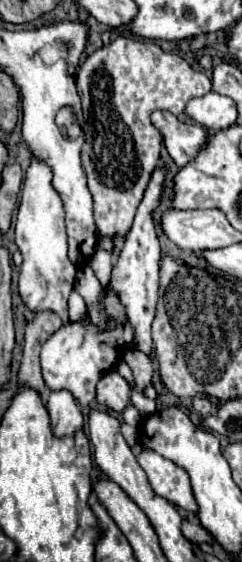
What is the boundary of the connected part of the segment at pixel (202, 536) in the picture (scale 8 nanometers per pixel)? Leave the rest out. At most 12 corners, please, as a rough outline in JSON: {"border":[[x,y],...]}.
{"border":[[183,520],[182,534],[194,544],[210,542],[200,524]]}

